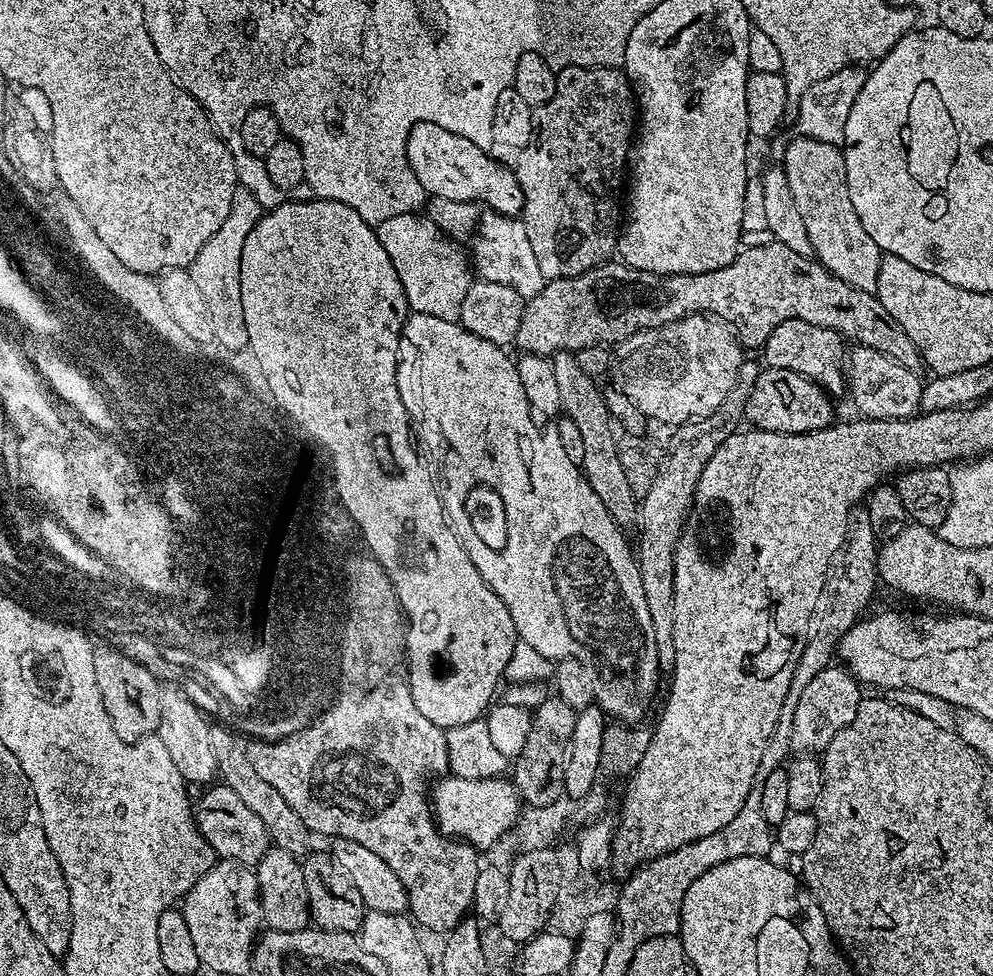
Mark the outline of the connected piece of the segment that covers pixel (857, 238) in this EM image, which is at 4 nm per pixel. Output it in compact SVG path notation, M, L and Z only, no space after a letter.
M828 158L828 164L824 164L824 170L832 168L832 174L818 172L818 176L816 176L816 170L814 170L814 172L810 172L812 184L806 184L804 176L792 178L790 182L794 182L794 198L798 198L794 202L798 205L798 215L802 218L802 226L806 226L806 238L810 240L815 259L824 265L824 269L833 272L842 282L846 282L862 292L875 293L882 253L880 247L862 230L862 222L858 222L858 214L854 214L854 206L850 202L850 198L840 196L838 182L840 182L840 167L842 165L844 165L844 158Z

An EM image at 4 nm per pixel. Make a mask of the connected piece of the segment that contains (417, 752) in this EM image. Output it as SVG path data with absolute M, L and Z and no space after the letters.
M409 687L380 688L372 696L344 696L328 712L328 718L312 724L308 732L300 732L297 737L252 738L244 744L244 756L254 771L290 802L290 810L313 833L321 832L327 838L341 836L374 850L394 870L408 899L407 911L421 929L448 930L471 909L478 852L471 844L449 838L436 827L424 779L431 772L443 773L449 767L445 731L416 705L413 694Z

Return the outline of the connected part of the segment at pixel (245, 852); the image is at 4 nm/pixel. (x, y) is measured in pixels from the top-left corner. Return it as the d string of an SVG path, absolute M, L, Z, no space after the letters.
M223 784L209 787L200 800L195 801L193 819L196 828L207 842L209 849L221 859L253 865L261 859L270 847L268 831L262 820L242 800Z

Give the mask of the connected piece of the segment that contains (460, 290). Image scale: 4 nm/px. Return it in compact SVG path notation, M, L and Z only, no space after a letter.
M403 212L384 219L376 226L376 236L386 254L390 255L409 309L443 320L456 320L470 283L470 260L465 249L463 252L460 249L463 247L455 239L418 212Z

